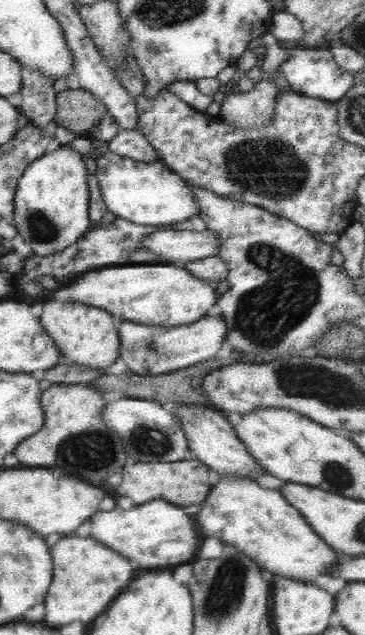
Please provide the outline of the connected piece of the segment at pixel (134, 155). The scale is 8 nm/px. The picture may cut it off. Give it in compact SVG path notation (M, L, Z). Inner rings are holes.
M120 130L108 144L104 144L104 150L122 158L130 158L134 162L158 162L154 148L148 144L140 130Z

